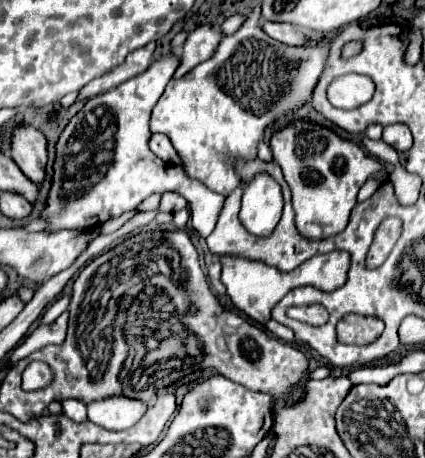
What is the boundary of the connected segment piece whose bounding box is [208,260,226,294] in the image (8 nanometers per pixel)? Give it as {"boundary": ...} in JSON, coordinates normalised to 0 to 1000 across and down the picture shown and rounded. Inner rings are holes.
{"boundary":[[[504,568],[504,576],[499,576],[494,590],[489,590],[489,607],[494,607],[499,629],[504,629],[513,642],[532,642],[532,624],[518,616],[518,590],[522,590],[518,568]]]}

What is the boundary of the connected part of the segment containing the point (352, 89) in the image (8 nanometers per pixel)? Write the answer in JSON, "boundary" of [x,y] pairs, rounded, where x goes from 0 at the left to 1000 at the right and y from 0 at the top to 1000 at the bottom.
{"boundary":[[[814,162],[786,172],[769,194],[769,212],[791,236],[838,236],[856,227],[880,201],[866,166]]]}

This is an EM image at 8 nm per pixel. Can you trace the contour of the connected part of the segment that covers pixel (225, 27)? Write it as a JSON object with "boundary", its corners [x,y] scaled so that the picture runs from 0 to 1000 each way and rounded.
{"boundary":[[[551,31],[551,35],[541,35],[518,61],[522,61],[527,74],[551,74],[551,70],[574,52],[574,44],[579,44],[574,31]]]}

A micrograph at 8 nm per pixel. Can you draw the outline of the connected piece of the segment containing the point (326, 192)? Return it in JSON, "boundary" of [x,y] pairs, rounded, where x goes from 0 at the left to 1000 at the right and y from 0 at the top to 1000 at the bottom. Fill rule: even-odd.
{"boundary":[[[692,262],[649,288],[635,306],[635,323],[687,419],[696,502],[729,524],[762,524],[805,507],[838,445],[847,406],[871,389],[889,389],[899,402],[915,386],[908,367],[885,345],[861,341],[838,314],[805,306],[772,279],[715,262]]]}

